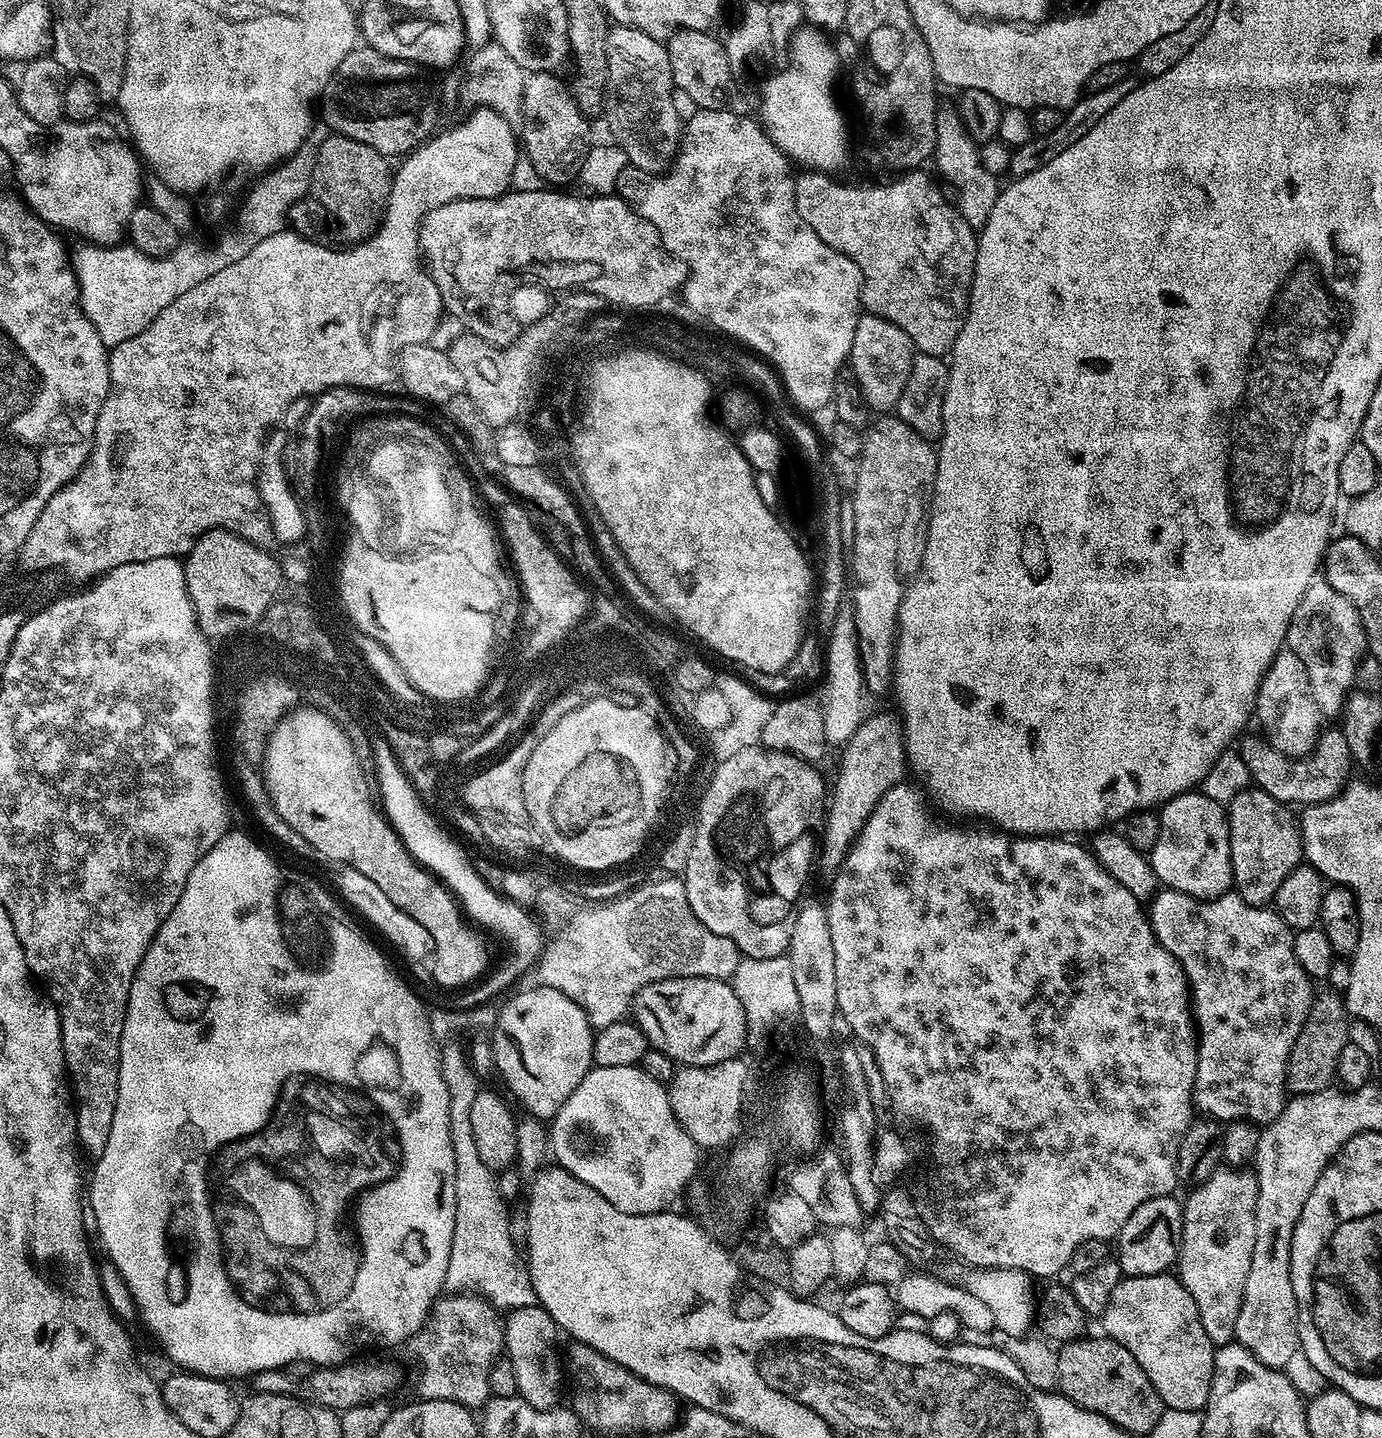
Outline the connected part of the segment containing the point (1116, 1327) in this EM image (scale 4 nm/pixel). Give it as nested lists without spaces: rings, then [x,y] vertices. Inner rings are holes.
[[[1162,1272],[1153,1276],[1124,1276],[1118,1286],[1114,1286],[1110,1302],[1106,1302],[1103,1320],[1103,1331],[1108,1339],[1118,1341],[1126,1346],[1126,1350],[1130,1350],[1130,1354],[1134,1354],[1134,1362],[1138,1362],[1138,1366],[1146,1370],[1146,1378],[1150,1378],[1154,1390],[1158,1390],[1165,1408],[1199,1412],[1208,1405],[1216,1354],[1210,1338],[1206,1338],[1206,1330],[1202,1330],[1198,1306],[1194,1306],[1194,1298],[1190,1298],[1180,1279]]]

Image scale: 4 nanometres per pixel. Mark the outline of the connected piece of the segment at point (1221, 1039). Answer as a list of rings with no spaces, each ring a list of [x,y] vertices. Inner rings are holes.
[[[1161,887],[1147,905],[1146,915],[1158,942],[1163,948],[1170,950],[1170,954],[1174,954],[1174,958],[1184,971],[1185,979],[1188,980],[1190,1007],[1196,1029],[1196,1077],[1192,1091],[1195,1111],[1201,1117],[1219,1122],[1247,1122],[1257,1126],[1274,1122],[1274,1118],[1278,1118],[1286,1103],[1286,1066],[1290,1058],[1290,1050],[1294,1050],[1294,1042],[1298,1042],[1302,1022],[1306,1022],[1314,999],[1313,981],[1306,974],[1306,970],[1298,966],[1298,958],[1294,958],[1293,929],[1289,928],[1288,923],[1276,913],[1275,907],[1250,906],[1250,902],[1243,900],[1235,890],[1229,890],[1223,896],[1216,896],[1212,900],[1199,900],[1173,888]]]

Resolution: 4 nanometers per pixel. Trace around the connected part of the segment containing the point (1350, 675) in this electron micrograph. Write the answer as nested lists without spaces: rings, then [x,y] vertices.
[[[1317,579],[1302,594],[1302,602],[1298,602],[1298,610],[1294,610],[1294,618],[1288,627],[1287,647],[1298,658],[1302,658],[1302,666],[1306,666],[1306,674],[1310,678],[1310,690],[1314,694],[1314,700],[1318,704],[1321,715],[1325,718],[1339,717],[1345,709],[1349,692],[1353,691],[1355,682],[1355,670],[1360,660],[1366,655],[1364,643],[1364,631],[1362,622],[1358,618],[1358,610],[1334,586],[1330,586],[1327,580]]]

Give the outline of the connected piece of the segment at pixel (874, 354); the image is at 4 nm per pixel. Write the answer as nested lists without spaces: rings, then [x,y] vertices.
[[[864,314],[857,319],[854,342],[848,355],[852,364],[851,379],[862,390],[864,403],[876,414],[888,414],[895,409],[902,390],[906,390],[906,378],[910,378],[910,366],[914,349],[910,338],[901,328],[881,316]]]

